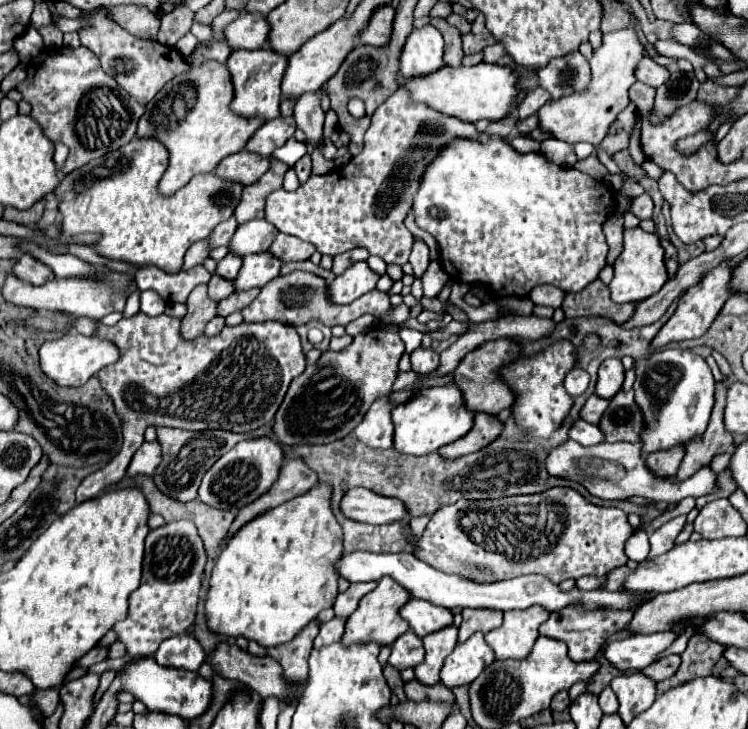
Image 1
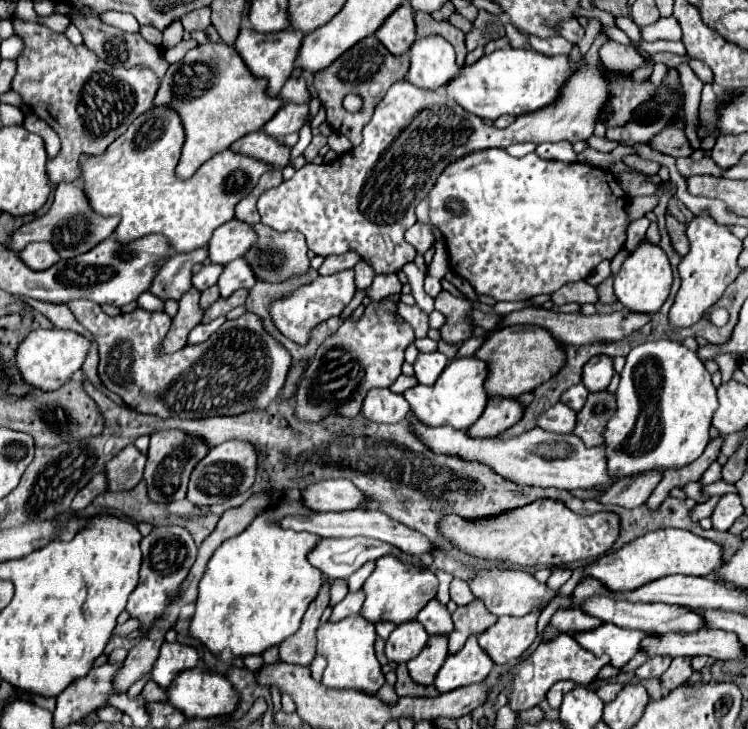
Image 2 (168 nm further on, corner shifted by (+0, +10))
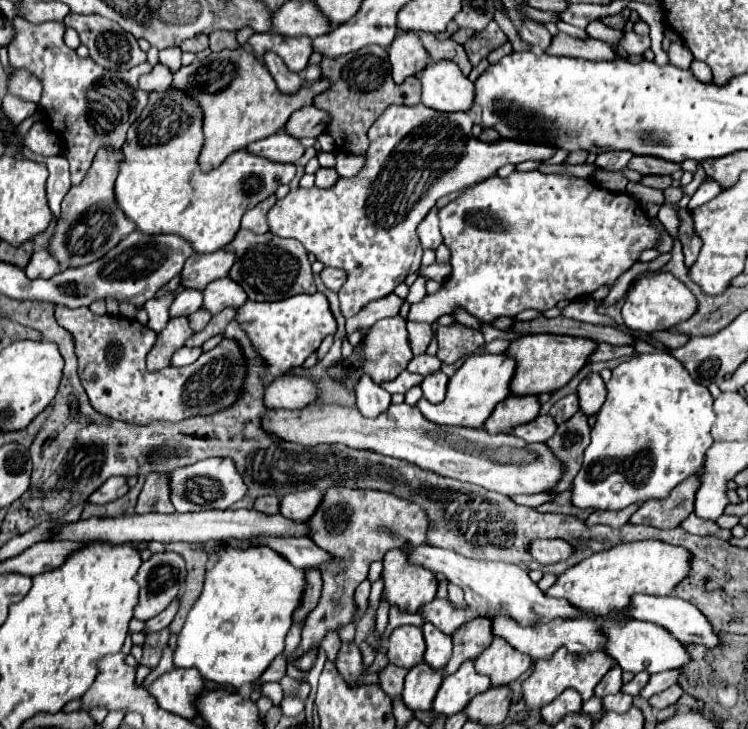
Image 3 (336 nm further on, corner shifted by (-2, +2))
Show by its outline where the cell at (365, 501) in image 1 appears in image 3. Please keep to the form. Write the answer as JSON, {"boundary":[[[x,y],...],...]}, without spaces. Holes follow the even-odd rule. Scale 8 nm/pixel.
{"boundary":[[[317,488],[291,492],[281,498],[281,514],[291,520],[307,522],[319,510],[321,502],[323,502],[323,492]]]}

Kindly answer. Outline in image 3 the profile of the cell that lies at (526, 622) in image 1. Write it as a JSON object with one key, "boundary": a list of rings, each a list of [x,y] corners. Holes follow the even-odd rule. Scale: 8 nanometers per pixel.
{"boundary":[[[495,638],[475,660],[477,672],[491,678],[493,686],[505,686],[531,668],[531,656],[515,650],[505,638]]]}

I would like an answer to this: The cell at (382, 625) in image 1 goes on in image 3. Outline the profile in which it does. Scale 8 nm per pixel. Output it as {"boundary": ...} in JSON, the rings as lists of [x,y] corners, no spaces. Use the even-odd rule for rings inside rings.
{"boundary":[[[397,548],[385,554],[381,578],[385,582],[385,600],[389,606],[397,606],[401,612],[419,612],[419,608],[431,602],[437,594],[435,574],[409,564],[403,550]]]}

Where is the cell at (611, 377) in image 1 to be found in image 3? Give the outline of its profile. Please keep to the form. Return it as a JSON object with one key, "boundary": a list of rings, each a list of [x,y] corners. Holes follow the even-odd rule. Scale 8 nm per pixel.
{"boundary":[[[589,374],[579,384],[577,396],[579,396],[579,406],[583,412],[587,412],[587,416],[597,414],[607,398],[607,388],[605,388],[603,378],[599,374]]]}

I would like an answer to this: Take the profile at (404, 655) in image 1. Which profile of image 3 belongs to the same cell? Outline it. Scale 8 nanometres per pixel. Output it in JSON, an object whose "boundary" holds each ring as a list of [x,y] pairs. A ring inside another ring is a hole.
{"boundary":[[[399,626],[389,636],[389,662],[401,668],[411,669],[423,662],[425,640],[421,628],[417,626]]]}

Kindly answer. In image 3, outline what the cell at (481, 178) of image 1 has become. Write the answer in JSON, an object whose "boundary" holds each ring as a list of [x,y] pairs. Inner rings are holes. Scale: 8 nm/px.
{"boundary":[[[539,170],[535,172],[513,172],[507,178],[501,176],[491,176],[487,180],[481,180],[473,186],[469,186],[467,190],[463,190],[459,194],[457,200],[449,202],[445,208],[439,210],[439,220],[441,220],[441,234],[443,234],[443,242],[445,246],[451,250],[451,276],[449,280],[443,284],[443,288],[435,294],[427,294],[419,304],[413,304],[409,310],[407,320],[413,322],[429,322],[433,324],[439,316],[443,314],[451,314],[455,310],[455,306],[461,306],[465,310],[469,310],[473,316],[477,316],[483,322],[493,322],[497,316],[517,316],[519,312],[527,310],[527,308],[535,308],[535,310],[549,310],[553,308],[559,300],[573,300],[573,298],[581,298],[585,294],[595,292],[599,286],[607,284],[611,286],[625,270],[629,270],[637,260],[641,250],[645,248],[653,248],[655,240],[657,240],[657,232],[651,228],[649,218],[645,216],[645,212],[641,212],[637,200],[625,192],[611,192],[605,190],[603,186],[595,184],[589,178],[573,178],[567,174],[543,174]]]}

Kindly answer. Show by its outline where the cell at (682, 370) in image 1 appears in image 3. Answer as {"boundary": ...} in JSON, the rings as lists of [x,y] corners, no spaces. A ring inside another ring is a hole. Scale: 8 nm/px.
{"boundary":[[[653,352],[653,354],[639,354],[633,356],[631,360],[621,362],[615,370],[613,370],[613,378],[607,382],[607,400],[601,406],[597,420],[593,424],[593,432],[591,432],[591,444],[585,450],[585,458],[583,458],[583,468],[577,472],[575,480],[573,480],[573,504],[577,504],[579,508],[595,508],[595,510],[621,510],[633,502],[645,502],[651,498],[665,498],[669,496],[669,492],[681,484],[685,478],[697,474],[707,458],[707,450],[713,444],[711,438],[711,426],[715,422],[715,412],[713,412],[713,396],[707,390],[707,386],[695,382],[691,378],[691,374],[683,368],[683,364],[679,360],[675,360],[675,356],[667,354],[667,352]]]}

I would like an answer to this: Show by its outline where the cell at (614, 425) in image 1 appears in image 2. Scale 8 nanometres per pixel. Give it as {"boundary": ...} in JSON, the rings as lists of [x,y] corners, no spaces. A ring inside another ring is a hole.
{"boundary":[[[597,392],[589,394],[585,400],[585,408],[577,412],[577,424],[573,428],[573,434],[583,440],[587,448],[599,446],[603,442],[603,428],[607,420],[615,414],[615,396],[609,392]]]}

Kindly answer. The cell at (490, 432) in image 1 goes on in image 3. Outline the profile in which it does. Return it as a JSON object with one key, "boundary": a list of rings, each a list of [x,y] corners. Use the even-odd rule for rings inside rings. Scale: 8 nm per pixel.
{"boundary":[[[507,396],[495,406],[493,414],[485,422],[485,430],[491,434],[509,434],[517,426],[523,426],[537,418],[539,414],[537,396]]]}

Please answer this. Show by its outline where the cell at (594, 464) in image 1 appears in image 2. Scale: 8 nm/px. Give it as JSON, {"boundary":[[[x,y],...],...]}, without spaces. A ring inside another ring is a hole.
{"boundary":[[[409,412],[407,416],[407,426],[411,434],[415,434],[425,446],[429,446],[437,454],[447,454],[447,456],[459,456],[465,462],[479,462],[505,480],[517,484],[517,486],[533,486],[533,488],[593,488],[595,484],[605,484],[609,486],[609,474],[607,474],[607,464],[605,464],[605,448],[595,446],[595,448],[585,448],[581,440],[573,434],[561,436],[553,434],[541,428],[533,428],[529,432],[523,432],[513,438],[471,438],[465,430],[455,430],[455,428],[425,428],[425,424],[419,424],[419,420]]]}

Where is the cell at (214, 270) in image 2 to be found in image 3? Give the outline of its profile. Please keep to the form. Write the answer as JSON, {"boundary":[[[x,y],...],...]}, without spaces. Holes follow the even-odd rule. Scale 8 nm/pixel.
{"boundary":[[[185,288],[175,298],[175,304],[171,306],[171,316],[191,316],[191,312],[201,308],[201,304],[203,304],[203,290]]]}

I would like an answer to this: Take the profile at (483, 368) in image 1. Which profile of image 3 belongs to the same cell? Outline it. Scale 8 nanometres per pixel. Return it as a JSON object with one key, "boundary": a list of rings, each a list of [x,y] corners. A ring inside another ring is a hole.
{"boundary":[[[527,334],[511,342],[507,356],[515,360],[515,374],[511,380],[511,394],[515,396],[535,396],[541,392],[555,392],[563,388],[587,362],[589,354],[595,350],[595,342],[589,338],[559,336],[559,334]]]}

